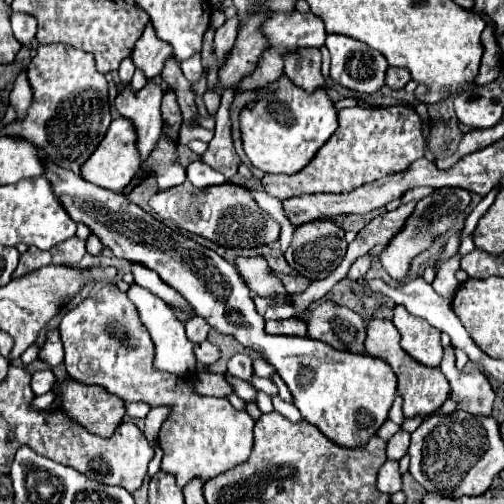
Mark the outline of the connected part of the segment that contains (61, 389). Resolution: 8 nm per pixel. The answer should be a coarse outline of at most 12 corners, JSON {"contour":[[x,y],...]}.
{"contour":[[56,383],[60,409],[94,435],[110,437],[122,399],[102,387]]}

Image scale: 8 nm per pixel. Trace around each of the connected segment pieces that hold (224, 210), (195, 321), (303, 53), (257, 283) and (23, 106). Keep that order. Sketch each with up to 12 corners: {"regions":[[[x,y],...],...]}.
{"regions":[[[184,181],[150,207],[224,247],[274,243],[280,225],[252,191]],[[192,311],[186,335],[192,343],[208,337],[210,325]],[[320,49],[286,57],[284,73],[304,91],[324,87]],[[262,255],[236,257],[246,287],[260,297],[288,295]],[[25,69],[17,76],[9,99],[22,119],[33,99]]]}

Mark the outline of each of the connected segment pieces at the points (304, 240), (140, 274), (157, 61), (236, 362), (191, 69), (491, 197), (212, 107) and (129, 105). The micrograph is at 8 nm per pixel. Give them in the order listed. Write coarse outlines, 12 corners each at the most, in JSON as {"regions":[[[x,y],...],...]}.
{"regions":[[[330,221],[296,227],[286,261],[314,281],[346,253],[344,231]],[[130,263],[134,281],[166,303],[192,309],[146,265]],[[148,23],[134,45],[134,65],[148,79],[174,59],[170,45],[158,41]],[[248,353],[228,361],[228,373],[252,385],[254,367]],[[200,55],[188,57],[180,67],[188,81],[202,71]],[[501,187],[493,188],[466,218],[460,236],[472,234],[478,220],[494,202]],[[220,89],[204,93],[204,105],[210,115],[220,107]],[[148,81],[116,97],[118,113],[136,127],[142,159],[164,127],[162,87]]]}

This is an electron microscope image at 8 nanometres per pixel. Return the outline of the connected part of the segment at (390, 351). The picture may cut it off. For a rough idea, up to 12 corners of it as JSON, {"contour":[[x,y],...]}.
{"contour":[[390,319],[368,323],[366,351],[398,377],[404,417],[430,415],[450,395],[440,369],[414,361]]}

